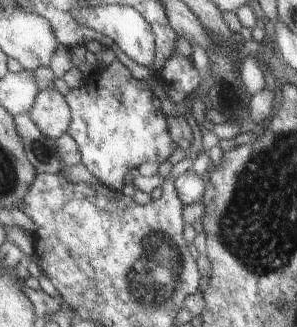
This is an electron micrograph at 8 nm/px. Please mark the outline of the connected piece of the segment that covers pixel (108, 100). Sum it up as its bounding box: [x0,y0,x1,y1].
[64,61,178,191]

